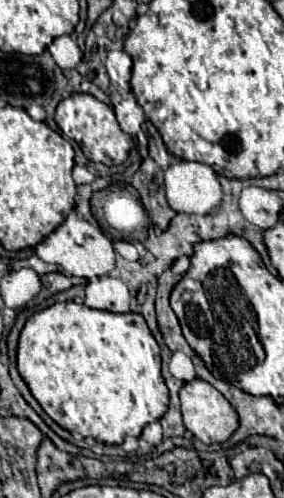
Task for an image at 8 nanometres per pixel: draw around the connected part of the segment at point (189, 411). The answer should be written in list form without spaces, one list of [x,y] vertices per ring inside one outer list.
[[[200,378],[184,382],[184,386],[180,390],[180,402],[182,402],[182,420],[184,420],[186,430],[190,430],[194,434],[194,438],[204,444],[222,444],[240,426],[238,414],[236,414],[236,410],[232,410],[232,404],[212,384],[204,382]]]

